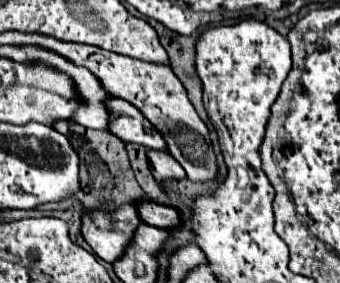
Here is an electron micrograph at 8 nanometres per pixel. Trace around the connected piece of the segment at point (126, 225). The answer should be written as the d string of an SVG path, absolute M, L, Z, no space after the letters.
M124 204L116 212L82 212L80 232L96 256L112 262L124 254L138 224L136 208Z

